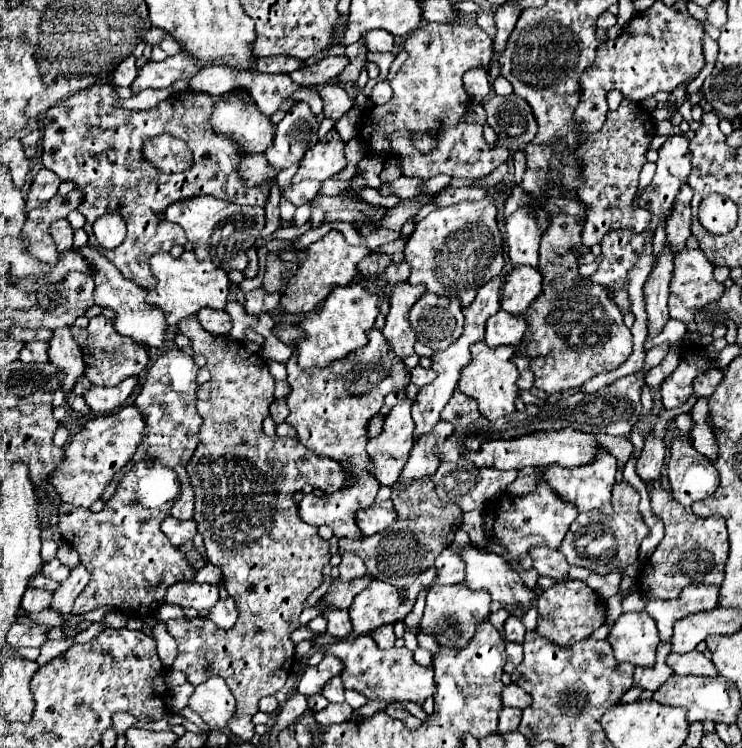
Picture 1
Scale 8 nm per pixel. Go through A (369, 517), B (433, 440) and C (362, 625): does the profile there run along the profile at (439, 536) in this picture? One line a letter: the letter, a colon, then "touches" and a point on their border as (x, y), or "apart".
A: touches (393, 522)
B: touches (414, 480)
C: touches (401, 588)

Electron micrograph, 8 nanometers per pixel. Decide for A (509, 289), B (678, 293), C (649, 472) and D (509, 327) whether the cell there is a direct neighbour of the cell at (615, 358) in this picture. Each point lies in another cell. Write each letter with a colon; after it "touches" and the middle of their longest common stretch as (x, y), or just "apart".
A: touches (539, 292)
B: apart
C: apart
D: touches (525, 330)

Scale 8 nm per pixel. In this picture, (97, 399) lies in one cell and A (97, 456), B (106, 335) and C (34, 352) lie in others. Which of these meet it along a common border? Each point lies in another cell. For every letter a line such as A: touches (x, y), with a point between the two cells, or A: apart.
A: touches (112, 412)
B: touches (115, 384)
C: apart

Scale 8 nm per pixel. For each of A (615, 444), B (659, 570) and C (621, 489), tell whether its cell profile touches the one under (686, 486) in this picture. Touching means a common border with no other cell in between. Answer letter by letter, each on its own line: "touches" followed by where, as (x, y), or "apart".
A: apart
B: touches (676, 500)
C: apart

